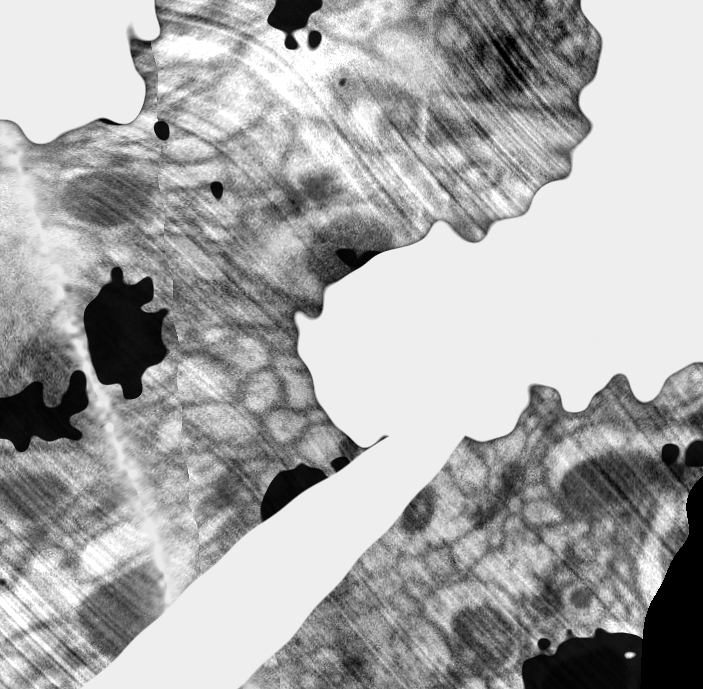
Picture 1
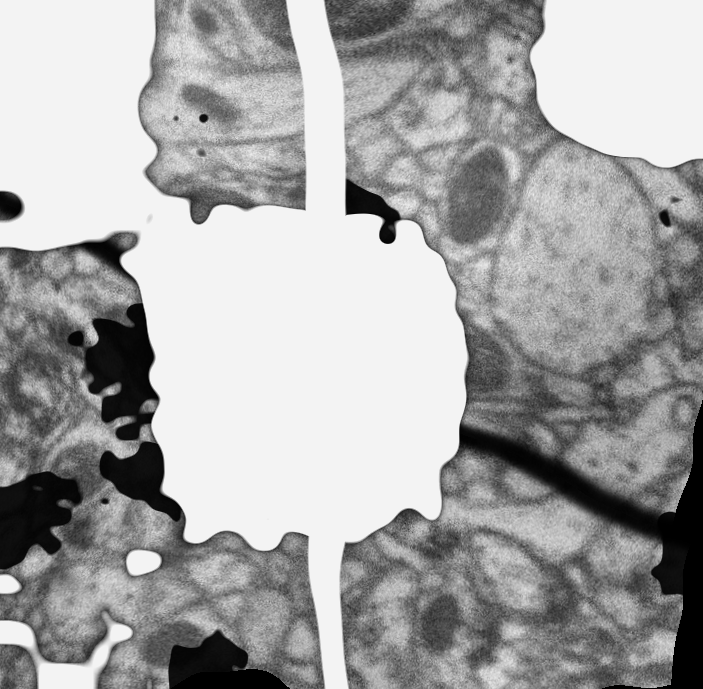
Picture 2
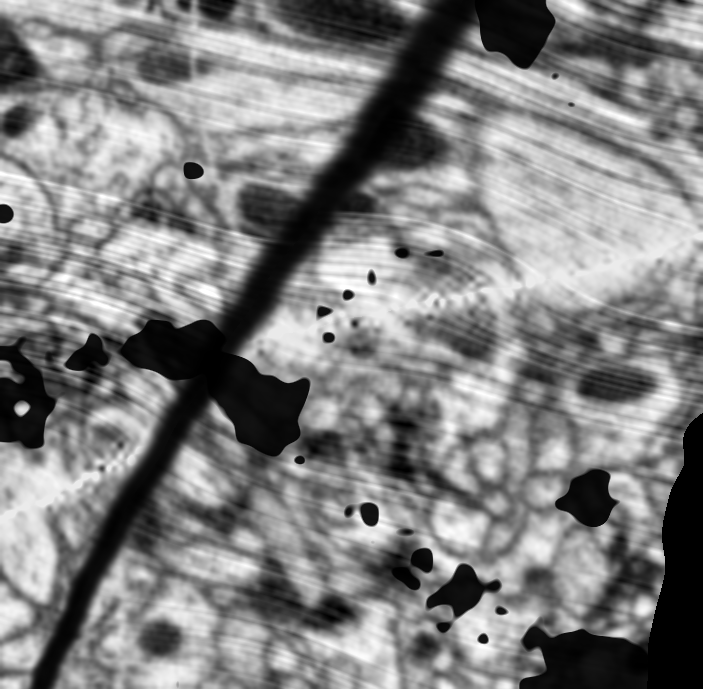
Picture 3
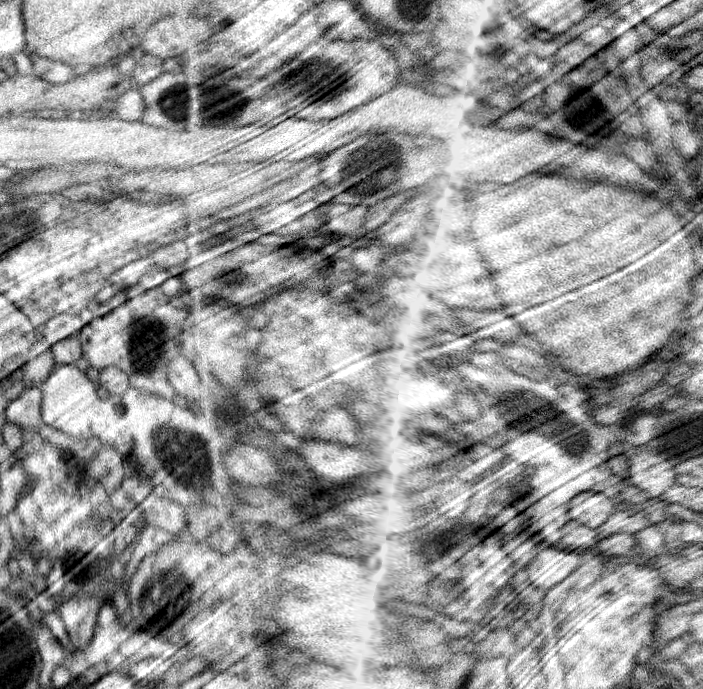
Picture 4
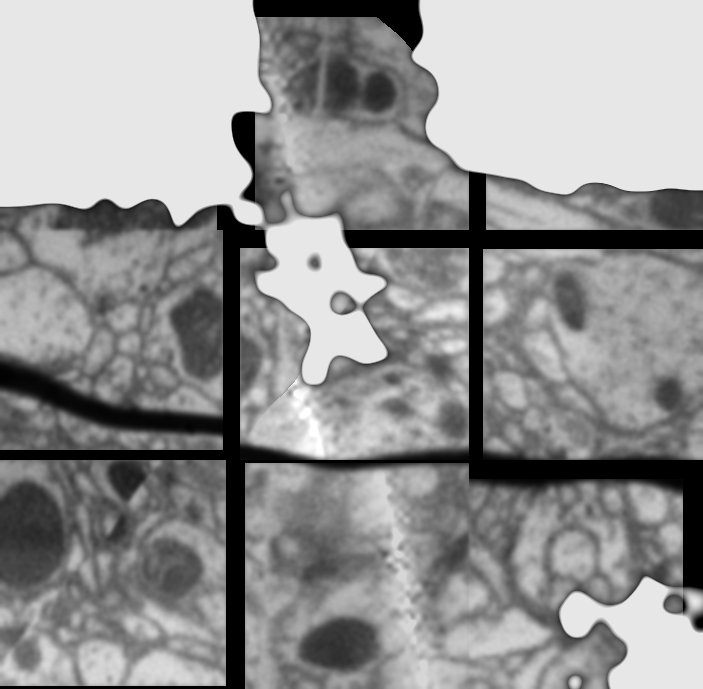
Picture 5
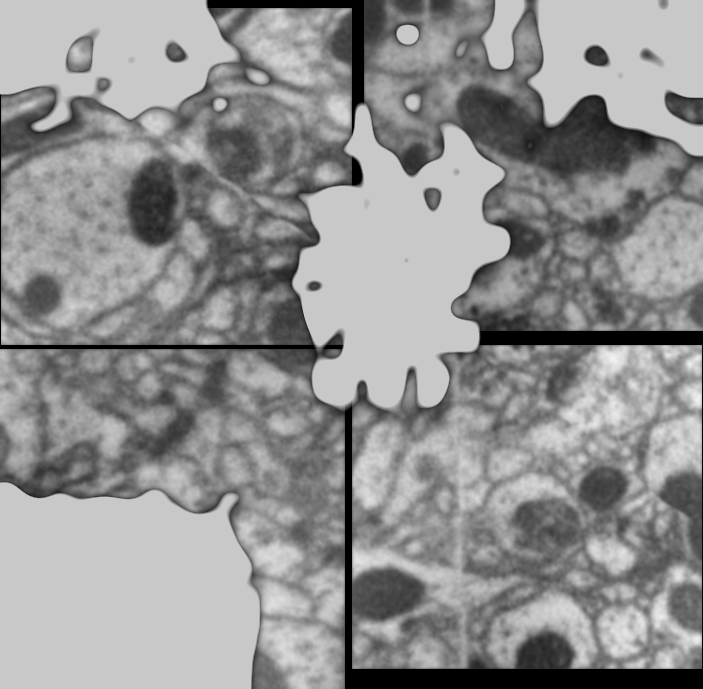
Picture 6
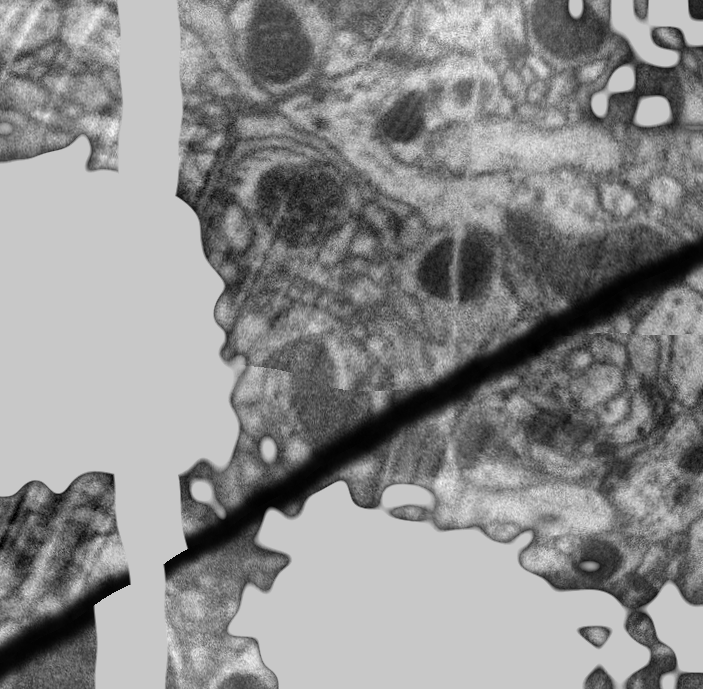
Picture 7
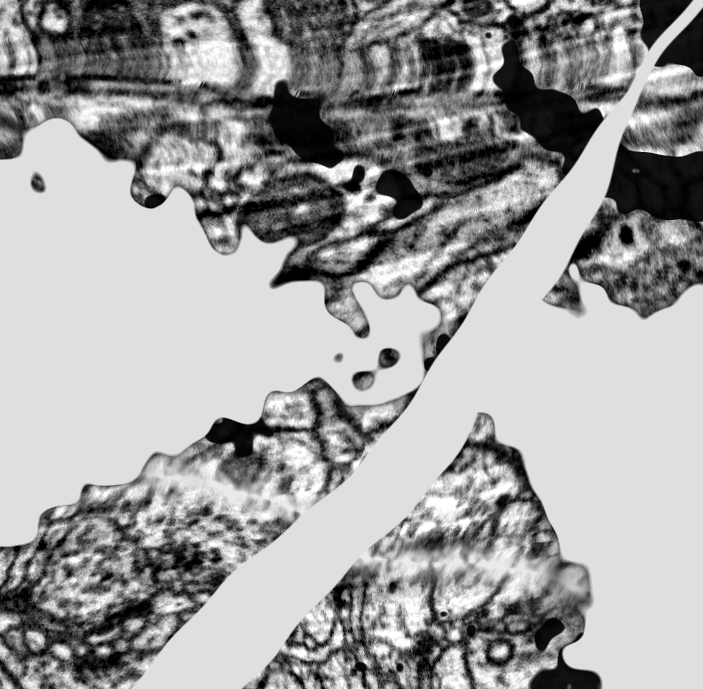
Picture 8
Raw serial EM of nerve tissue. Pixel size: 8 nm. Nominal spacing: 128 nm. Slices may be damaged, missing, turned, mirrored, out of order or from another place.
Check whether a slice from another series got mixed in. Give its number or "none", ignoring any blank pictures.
8

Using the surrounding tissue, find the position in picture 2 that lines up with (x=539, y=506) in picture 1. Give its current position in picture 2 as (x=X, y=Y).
(x=19, y=326)

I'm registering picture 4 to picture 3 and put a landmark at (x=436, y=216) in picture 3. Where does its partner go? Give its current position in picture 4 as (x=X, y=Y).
(x=481, y=341)

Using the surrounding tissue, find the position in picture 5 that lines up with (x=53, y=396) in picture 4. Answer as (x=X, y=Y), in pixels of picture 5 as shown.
(x=103, y=385)

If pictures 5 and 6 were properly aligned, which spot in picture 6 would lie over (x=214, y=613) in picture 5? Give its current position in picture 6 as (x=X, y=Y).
(x=494, y=562)

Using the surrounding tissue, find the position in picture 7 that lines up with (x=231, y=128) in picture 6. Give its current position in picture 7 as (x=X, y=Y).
(x=280, y=184)

